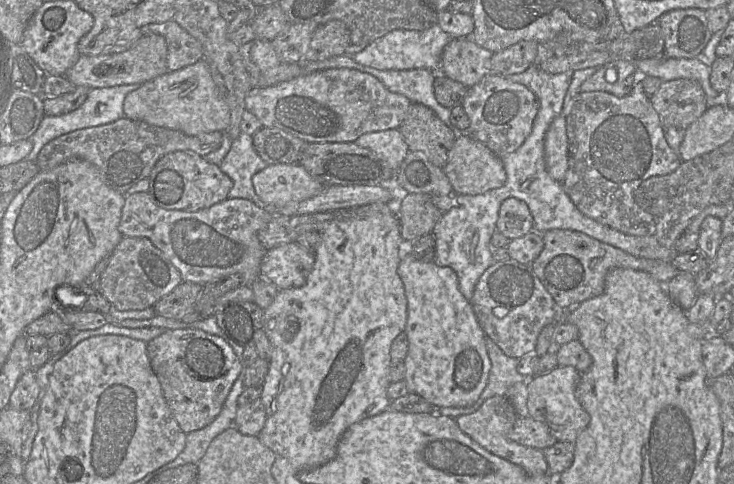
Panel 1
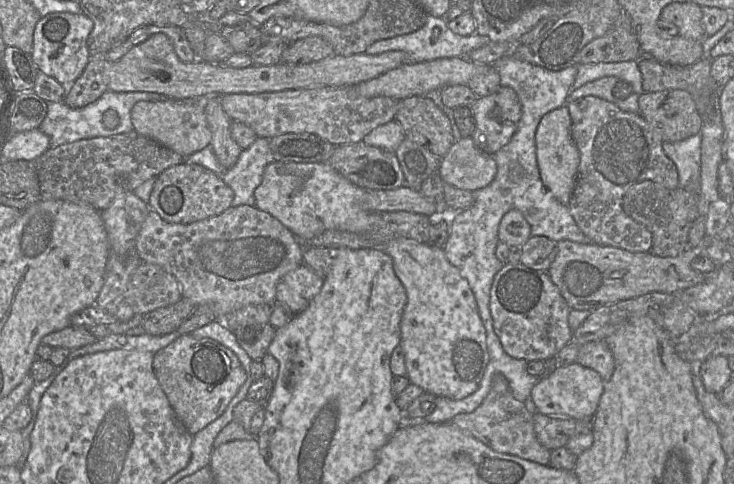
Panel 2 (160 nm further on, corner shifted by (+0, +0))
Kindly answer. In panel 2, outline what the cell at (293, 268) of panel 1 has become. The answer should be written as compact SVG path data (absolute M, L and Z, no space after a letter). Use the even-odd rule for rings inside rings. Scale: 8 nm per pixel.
M305 264L285 274L276 286L276 302L285 306L292 315L305 311L320 293L324 278Z

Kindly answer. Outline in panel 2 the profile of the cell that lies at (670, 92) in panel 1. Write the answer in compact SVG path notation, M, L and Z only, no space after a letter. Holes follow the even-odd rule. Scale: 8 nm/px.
M684 90L643 93L639 113L663 142L679 142L700 134L703 125L691 95Z

